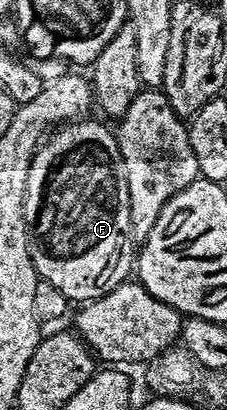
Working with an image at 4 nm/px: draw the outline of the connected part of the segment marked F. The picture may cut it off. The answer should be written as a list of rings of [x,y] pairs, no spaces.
[[[83,117],[77,121],[71,121],[59,126],[57,130],[39,146],[37,153],[34,155],[32,165],[28,169],[28,189],[24,197],[26,231],[30,234],[30,252],[32,253],[32,261],[38,270],[38,278],[47,279],[52,285],[56,285],[56,289],[60,289],[60,293],[64,293],[67,301],[74,301],[74,299],[78,299],[77,301],[89,301],[112,293],[112,289],[116,289],[121,283],[125,283],[131,278],[132,268],[136,263],[136,240],[130,228],[128,181],[126,180],[124,161],[120,157],[118,141],[115,132],[111,130],[111,128],[109,131],[104,124],[97,123],[96,120],[90,118],[91,117]]]

